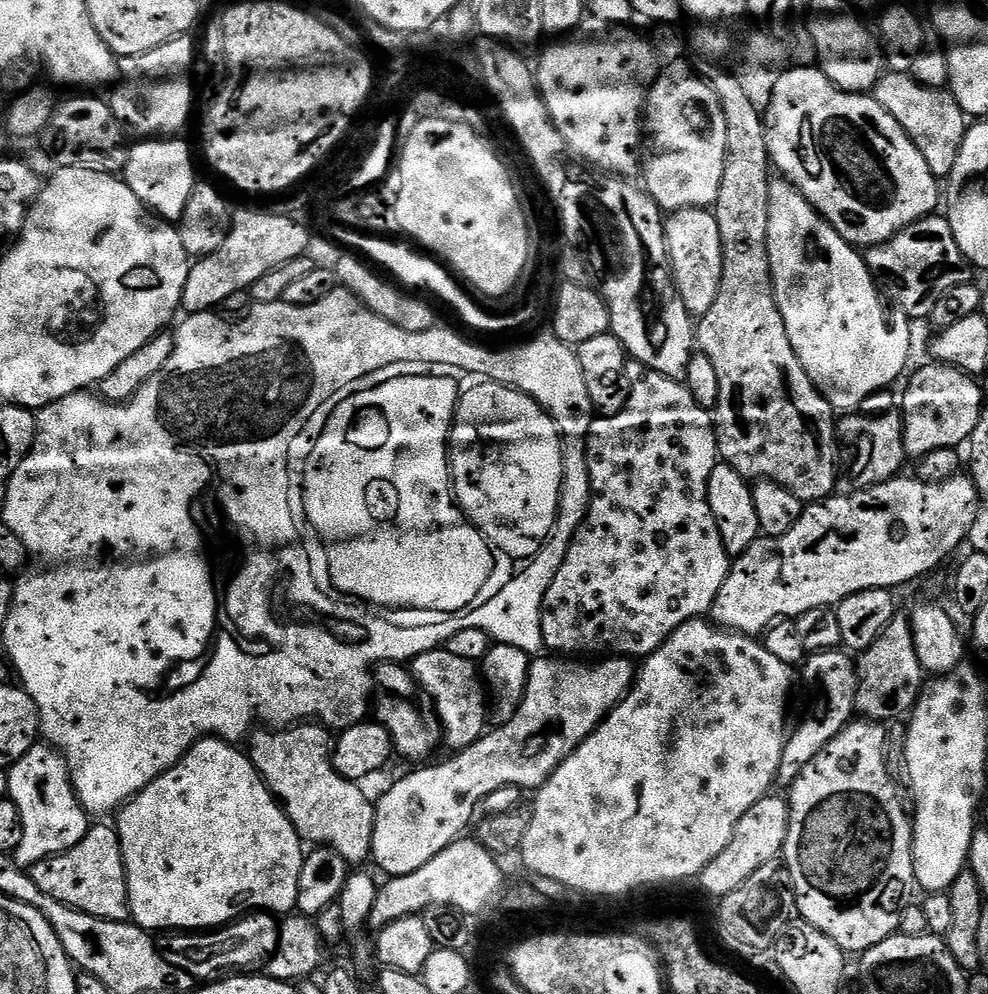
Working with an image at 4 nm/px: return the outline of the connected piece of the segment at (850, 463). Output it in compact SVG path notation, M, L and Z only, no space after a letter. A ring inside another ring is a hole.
M893 410L877 417L863 414L845 415L839 421L838 436L843 444L842 475L838 484L845 493L865 492L875 484L884 484L901 475L900 467L906 463L906 457L904 421L899 411Z

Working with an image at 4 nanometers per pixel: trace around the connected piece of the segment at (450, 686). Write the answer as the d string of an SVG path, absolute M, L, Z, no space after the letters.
M441 646L411 661L410 669L419 685L419 691L428 695L440 719L443 739L444 736L448 739L452 750L468 748L484 735L490 708L486 703L486 685L481 669L473 661L457 658L448 652L447 647Z

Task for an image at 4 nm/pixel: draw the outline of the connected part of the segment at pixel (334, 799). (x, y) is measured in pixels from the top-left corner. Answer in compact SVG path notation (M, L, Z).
M301 722L283 730L256 730L247 741L246 755L256 767L256 772L268 787L268 791L282 805L288 821L294 826L301 841L308 846L327 846L348 866L360 866L372 855L374 822L376 821L375 803L363 792L355 780L347 780L334 770L332 765L333 737L329 729L319 722Z

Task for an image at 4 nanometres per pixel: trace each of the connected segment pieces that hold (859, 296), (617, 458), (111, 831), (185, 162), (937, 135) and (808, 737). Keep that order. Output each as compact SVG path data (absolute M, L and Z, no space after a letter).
M783 178L773 179L769 183L768 189L770 190L770 198L768 199L768 261L772 271L772 287L780 307L780 313L784 319L786 334L790 338L790 346L794 346L794 354L798 358L798 362L802 362L802 370L806 370L810 382L814 382L817 390L832 403L833 409L840 414L851 413L853 410L859 409L861 402L866 398L870 398L870 394L891 389L893 387L891 384L900 375L902 375L901 377L905 375L904 367L907 366L908 355L912 352L913 325L907 315L904 314L892 316L888 320L887 314L884 313L884 304L880 301L880 296L882 297L881 289L873 280L872 271L868 269L868 263L865 262L863 255L848 241L840 237L838 230L834 230L834 226L830 226L830 222L824 220L824 217L820 215L820 211L801 192L797 192L796 187L789 180Z
M645 371L643 375L640 381L637 379L633 383L630 398L617 416L601 416L591 421L586 441L586 455L592 483L592 501L586 518L581 522L580 529L570 542L566 562L562 562L558 574L554 574L554 582L550 582L544 604L541 606L543 647L552 654L580 658L583 657L580 656L583 652L604 652L600 654L647 658L653 652L657 652L683 624L707 617L711 613L714 602L718 598L718 590L722 590L730 571L730 557L718 534L718 526L714 522L714 514L710 510L708 501L710 474L718 463L713 413L707 408L698 406L698 402L694 402L694 394L690 394L687 383L672 380L669 376L663 376L657 372Z
M93 823L82 838L82 842L78 842L78 846L33 864L30 871L42 894L50 894L50 898L58 898L58 902L90 914L94 918L127 921L130 916L128 871L124 868L120 835L115 827L108 825L107 828L104 824L107 823Z
M140 138L136 145L127 149L128 157L122 169L122 179L125 184L138 194L138 198L144 203L148 211L155 214L165 222L179 222L186 210L186 202L190 202L190 194L198 183L196 168L192 165L192 152L183 144L180 138Z
M885 71L874 89L876 100L888 111L890 118L902 126L902 130L918 146L918 154L926 158L926 166L938 178L951 176L954 162L962 150L964 136L970 127L969 117L965 116L962 106L958 106L951 91L944 88L922 86L906 72Z
M831 650L813 655L811 659L803 665L804 680L824 697L813 706L812 713L785 739L782 762L776 775L777 781L781 785L784 783L784 786L792 785L802 774L802 770L810 766L812 759L850 723L853 719L852 711L854 713L857 711L860 699L862 676L851 655L840 650Z

